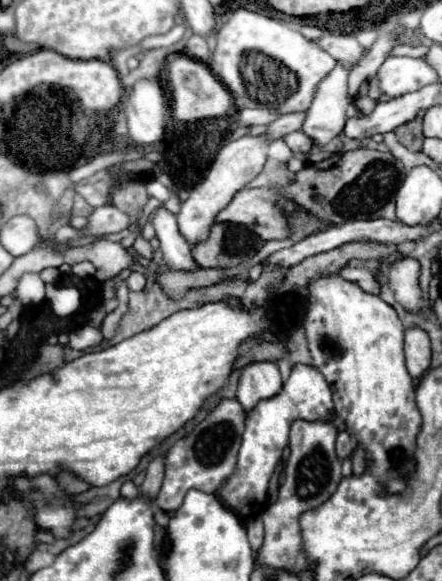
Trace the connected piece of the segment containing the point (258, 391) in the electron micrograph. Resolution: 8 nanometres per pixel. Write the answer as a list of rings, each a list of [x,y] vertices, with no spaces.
[[[252,361],[246,365],[240,373],[238,381],[238,401],[248,411],[248,407],[254,407],[260,399],[276,395],[282,387],[282,377],[272,361]]]

